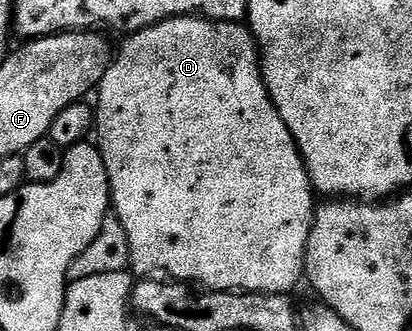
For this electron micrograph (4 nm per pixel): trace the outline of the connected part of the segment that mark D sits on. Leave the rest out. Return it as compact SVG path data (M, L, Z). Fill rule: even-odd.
M176 16L126 35L122 40L125 41L121 49L118 52L116 49L95 89L95 143L107 166L112 215L117 216L123 230L127 230L127 242L131 246L129 268L141 278L164 274L210 292L266 292L272 296L292 293L292 288L305 280L305 255L311 238L315 193L295 138L291 138L291 130L287 130L283 118L279 118L279 110L273 105L261 76L257 42L252 32L241 22Z

